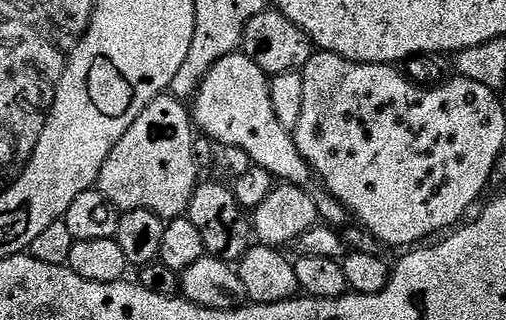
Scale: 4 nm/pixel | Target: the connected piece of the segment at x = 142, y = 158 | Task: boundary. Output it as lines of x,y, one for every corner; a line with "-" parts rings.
170,93
158,95
143,110
141,117
129,125
129,133
117,141
113,153
109,153
105,165
101,165
97,190
120,212
145,209
159,215
164,221
186,216
187,206
195,196
195,188
201,179
199,167
195,164
195,135
197,136
197,131
188,104

